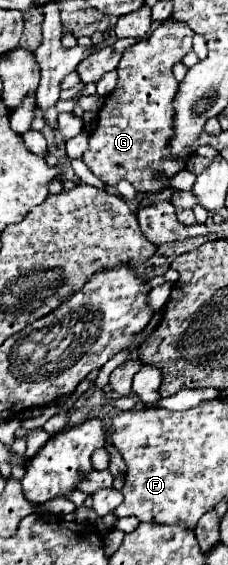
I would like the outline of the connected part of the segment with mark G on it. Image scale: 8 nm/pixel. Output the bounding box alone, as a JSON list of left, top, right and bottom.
[82,18,194,192]

